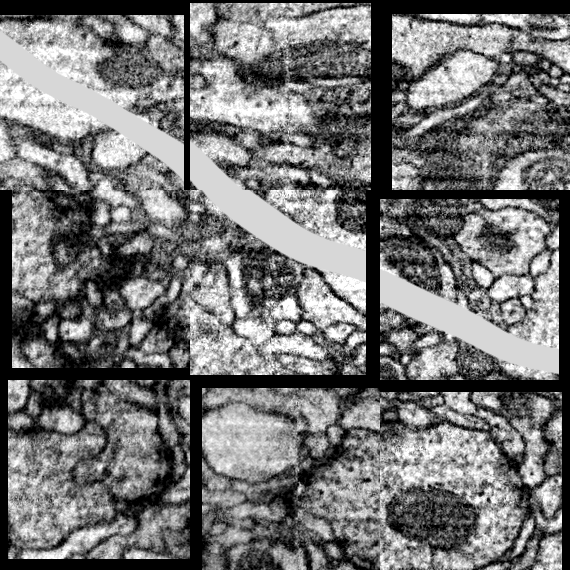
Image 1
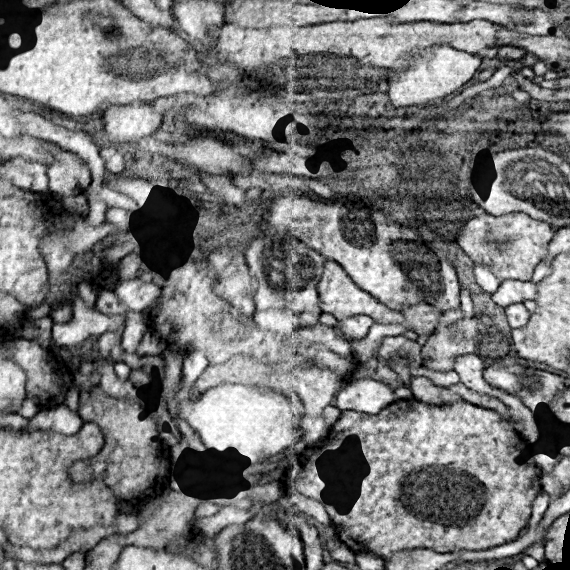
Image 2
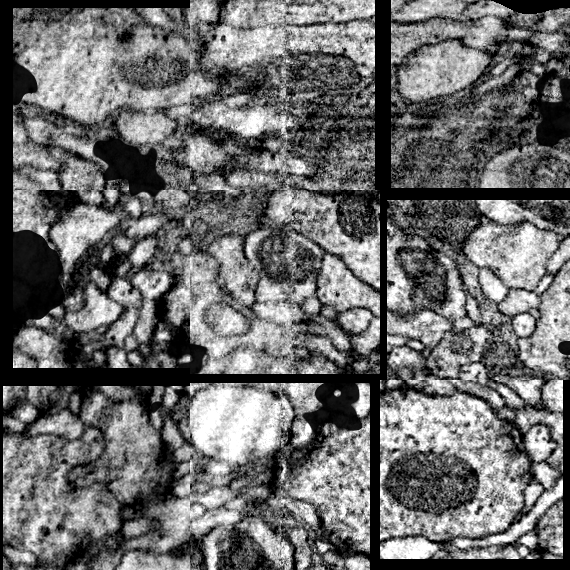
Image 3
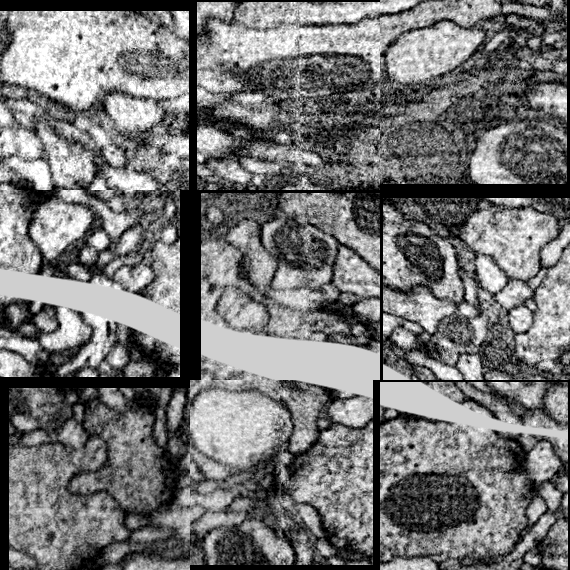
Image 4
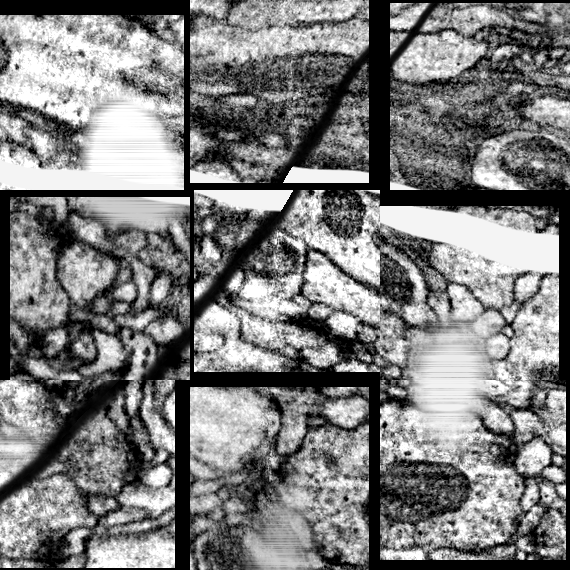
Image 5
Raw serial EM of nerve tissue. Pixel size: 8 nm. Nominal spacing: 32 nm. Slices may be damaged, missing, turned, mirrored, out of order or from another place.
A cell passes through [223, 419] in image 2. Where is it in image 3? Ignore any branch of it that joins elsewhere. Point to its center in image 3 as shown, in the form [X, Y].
[236, 425]

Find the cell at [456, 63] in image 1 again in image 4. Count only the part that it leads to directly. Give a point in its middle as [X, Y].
[417, 56]

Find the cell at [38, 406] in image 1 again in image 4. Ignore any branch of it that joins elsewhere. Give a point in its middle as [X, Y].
[23, 423]

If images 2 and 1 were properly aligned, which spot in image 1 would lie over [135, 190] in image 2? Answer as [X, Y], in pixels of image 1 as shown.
[140, 190]

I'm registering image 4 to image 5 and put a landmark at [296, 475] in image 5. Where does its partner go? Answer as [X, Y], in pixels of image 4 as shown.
[307, 470]

